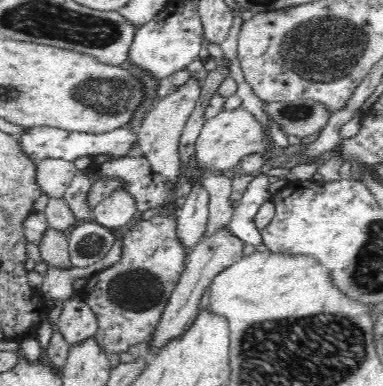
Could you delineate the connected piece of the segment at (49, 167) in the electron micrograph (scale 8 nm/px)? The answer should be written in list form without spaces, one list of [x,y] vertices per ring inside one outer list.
[[[61,159],[33,160],[35,184],[49,199],[61,199],[74,176],[80,171],[73,163]]]

